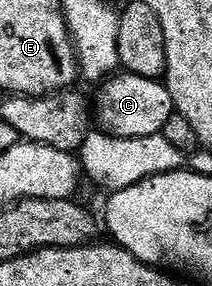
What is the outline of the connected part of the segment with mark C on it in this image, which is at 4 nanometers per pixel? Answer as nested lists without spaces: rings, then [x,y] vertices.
[[[116,73],[102,84],[99,96],[93,99],[93,115],[101,122],[102,130],[114,139],[117,137],[149,137],[163,130],[165,121],[176,114],[175,102],[166,82],[146,79],[126,73]]]

